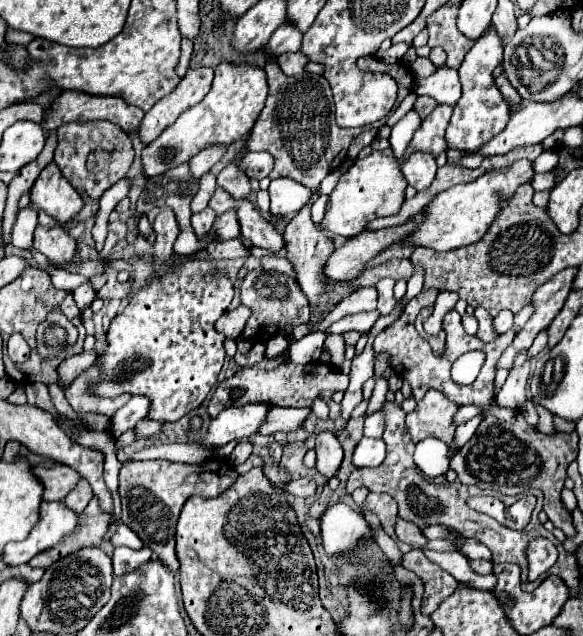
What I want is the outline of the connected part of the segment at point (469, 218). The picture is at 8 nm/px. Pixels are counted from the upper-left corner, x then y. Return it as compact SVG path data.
M519 160L513 166L507 166L503 170L489 170L487 174L479 176L469 184L457 184L451 190L441 192L423 210L427 216L419 226L419 230L415 230L407 238L407 244L429 246L433 250L455 250L459 246L477 242L489 230L491 222L495 222L493 218L499 212L499 206L503 206L503 202L507 202L507 198L515 194L519 184L531 182L533 176L535 176L535 170L531 160Z

